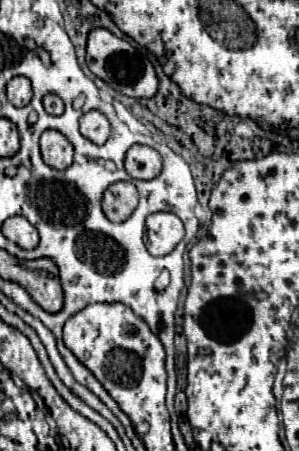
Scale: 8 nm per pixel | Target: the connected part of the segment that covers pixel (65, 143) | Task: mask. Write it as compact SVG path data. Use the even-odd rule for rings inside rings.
M47 129L47 131L43 131L39 143L41 143L43 161L49 167L63 171L73 163L73 145L63 133L59 133L55 129Z

